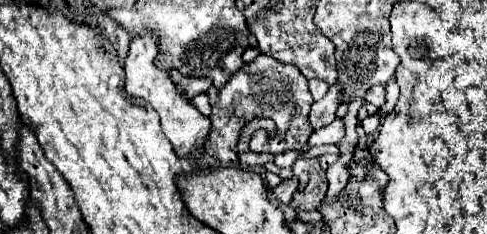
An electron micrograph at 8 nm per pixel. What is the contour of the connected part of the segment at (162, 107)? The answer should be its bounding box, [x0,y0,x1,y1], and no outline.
[124,31,210,159]

